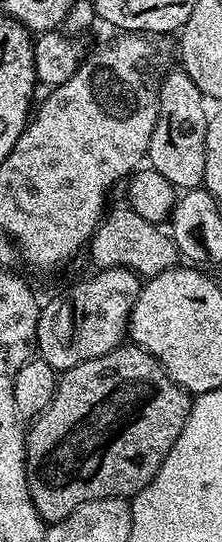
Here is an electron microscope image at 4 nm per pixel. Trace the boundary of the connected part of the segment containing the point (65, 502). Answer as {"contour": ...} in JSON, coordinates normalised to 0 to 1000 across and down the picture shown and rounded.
{"contour":[[[550,637],[500,651],[482,651],[459,662],[374,666],[320,681],[270,686],[248,732],[230,732],[230,747],[212,747],[212,755],[176,760],[126,782],[113,806],[122,895],[140,910],[140,924],[176,946],[176,954],[198,958],[207,967],[234,969],[284,961],[320,946],[338,946],[338,939],[356,939],[378,928],[450,921],[581,921],[626,911],[689,886],[698,873],[716,873],[716,858],[734,858],[752,836],[770,836],[770,821],[788,821],[788,814],[806,814],[806,799],[824,799],[824,784],[851,768],[856,742],[851,723],[829,721],[788,703],[770,703],[770,696],[743,686],[721,666],[613,637]]]}

